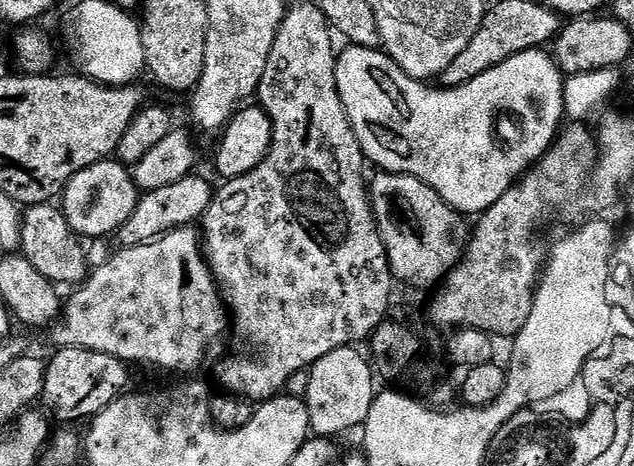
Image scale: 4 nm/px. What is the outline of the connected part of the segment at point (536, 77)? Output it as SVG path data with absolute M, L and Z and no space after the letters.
M348 45L345 48L345 51L341 50L336 56L338 93L346 113L350 117L352 128L358 137L360 147L364 151L365 160L369 164L377 163L380 166L377 168L384 173L418 177L423 183L435 189L451 207L465 216L476 217L486 209L490 209L490 205L494 205L494 201L498 201L498 197L502 197L508 192L512 188L512 184L517 182L537 159L542 158L548 152L561 134L562 124L566 119L564 109L566 76L547 50L537 49L526 53L518 53L506 61L502 61L502 65L494 65L494 69L486 69L486 73L482 73L482 77L474 77L474 81L470 81L466 85L440 87L437 90L436 99L432 99L432 91L428 88L431 86L427 82L409 77L383 50L376 47L358 47L355 45Z

